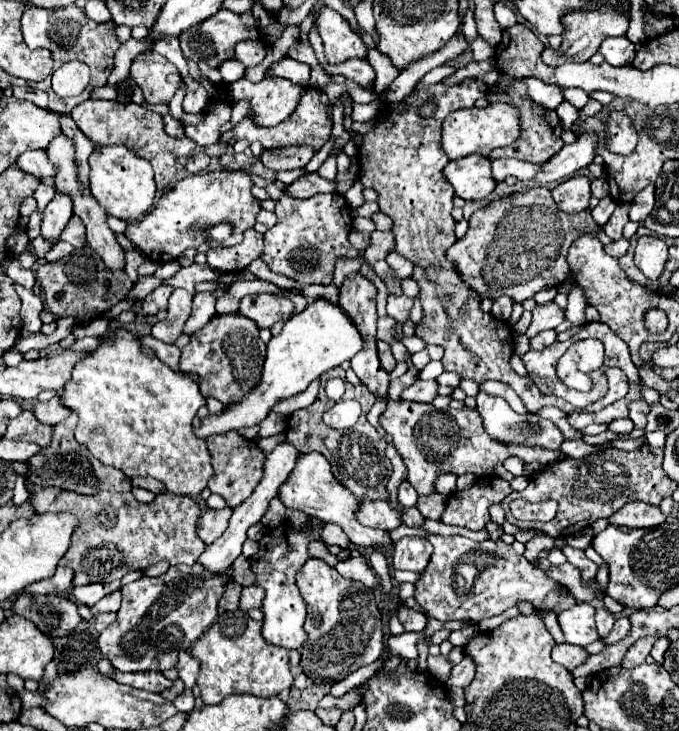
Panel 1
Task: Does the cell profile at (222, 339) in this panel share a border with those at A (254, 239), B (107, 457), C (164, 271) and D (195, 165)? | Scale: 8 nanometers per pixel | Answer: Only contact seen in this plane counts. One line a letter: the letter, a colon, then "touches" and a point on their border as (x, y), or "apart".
A: apart
B: touches (201, 392)
C: apart
D: apart

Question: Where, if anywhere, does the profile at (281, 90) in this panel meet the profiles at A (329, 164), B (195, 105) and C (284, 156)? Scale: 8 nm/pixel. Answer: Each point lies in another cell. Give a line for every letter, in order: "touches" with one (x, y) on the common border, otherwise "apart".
A: apart
B: apart
C: apart

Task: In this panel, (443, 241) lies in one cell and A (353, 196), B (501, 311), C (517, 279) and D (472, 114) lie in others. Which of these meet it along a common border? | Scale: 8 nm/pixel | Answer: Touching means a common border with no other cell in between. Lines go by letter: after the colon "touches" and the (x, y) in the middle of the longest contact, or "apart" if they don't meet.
A: touches (361, 182)
B: touches (494, 315)
C: touches (461, 273)
D: touches (441, 129)

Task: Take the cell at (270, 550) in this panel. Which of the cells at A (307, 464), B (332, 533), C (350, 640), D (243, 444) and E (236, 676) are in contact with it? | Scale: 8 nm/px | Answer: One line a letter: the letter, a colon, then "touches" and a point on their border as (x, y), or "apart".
A: touches (316, 518)
B: touches (318, 530)
C: touches (303, 601)
D: apart
E: touches (269, 642)

